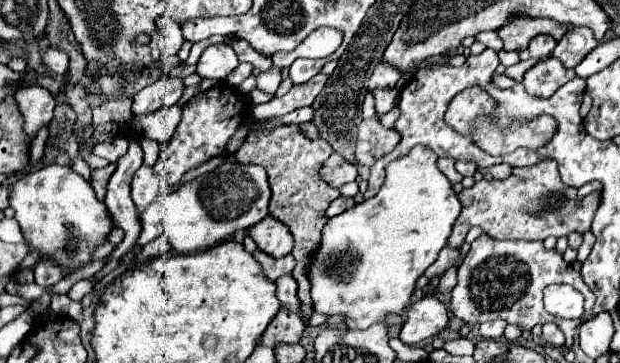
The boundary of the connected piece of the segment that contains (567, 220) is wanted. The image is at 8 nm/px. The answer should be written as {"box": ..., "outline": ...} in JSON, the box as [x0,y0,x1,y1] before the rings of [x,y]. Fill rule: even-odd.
{"box":[449,160,601,246],"outline":[[[543,160],[535,166],[513,168],[511,176],[505,180],[481,180],[473,188],[463,188],[459,200],[463,210],[449,236],[449,246],[461,246],[473,226],[483,226],[495,240],[545,240],[547,236],[559,238],[571,232],[585,234],[591,228],[601,194],[593,192],[579,200],[577,188],[561,182],[557,162]]]}

